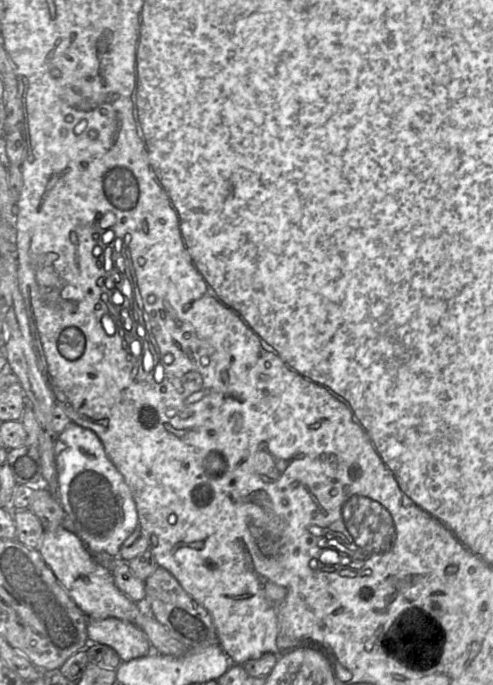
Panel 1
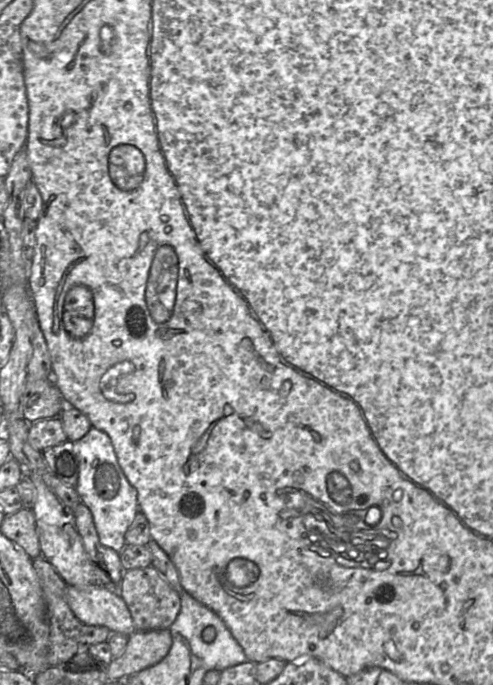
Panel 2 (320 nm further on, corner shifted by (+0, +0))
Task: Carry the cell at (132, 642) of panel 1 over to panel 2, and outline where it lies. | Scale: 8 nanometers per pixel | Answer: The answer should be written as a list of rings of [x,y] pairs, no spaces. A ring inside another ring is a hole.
[[[98,583],[67,585],[66,599],[75,617],[86,625],[103,626],[126,636],[136,631],[125,601],[117,591]]]

